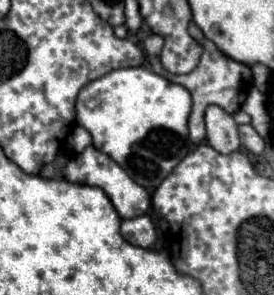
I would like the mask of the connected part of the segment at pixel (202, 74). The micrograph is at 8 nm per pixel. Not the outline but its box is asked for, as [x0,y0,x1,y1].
[144,34,252,143]

